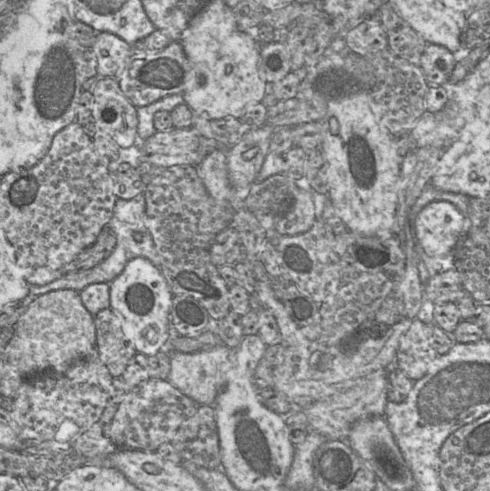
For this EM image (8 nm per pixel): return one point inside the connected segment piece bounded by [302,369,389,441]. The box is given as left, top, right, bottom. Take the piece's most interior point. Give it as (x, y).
(333, 416)

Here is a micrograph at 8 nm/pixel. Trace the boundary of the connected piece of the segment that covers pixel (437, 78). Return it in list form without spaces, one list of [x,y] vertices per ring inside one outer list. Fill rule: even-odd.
[[[427,43],[421,55],[419,68],[427,85],[439,87],[448,81],[455,64],[454,55],[448,49]]]

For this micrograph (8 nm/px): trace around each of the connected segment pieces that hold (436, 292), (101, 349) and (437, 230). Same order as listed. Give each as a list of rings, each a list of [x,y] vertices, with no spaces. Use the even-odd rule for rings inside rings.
[[[455,269],[431,276],[423,287],[424,296],[433,304],[454,302],[462,295],[463,287]]]
[[[111,307],[103,309],[94,315],[94,324],[99,360],[113,378],[121,377],[137,351],[124,335],[119,315]]]
[[[433,201],[427,204],[417,214],[414,220],[415,246],[417,240],[427,255],[433,257],[445,257],[453,252],[461,235],[465,231],[466,225],[467,225],[467,217],[460,210],[458,210],[453,204],[444,201]]]

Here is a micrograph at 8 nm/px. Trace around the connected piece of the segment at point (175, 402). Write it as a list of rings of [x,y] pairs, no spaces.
[[[149,378],[134,389],[129,390],[118,404],[110,427],[110,439],[117,449],[156,451],[161,444],[171,442],[180,426],[198,410],[199,404],[183,394],[169,381]]]

